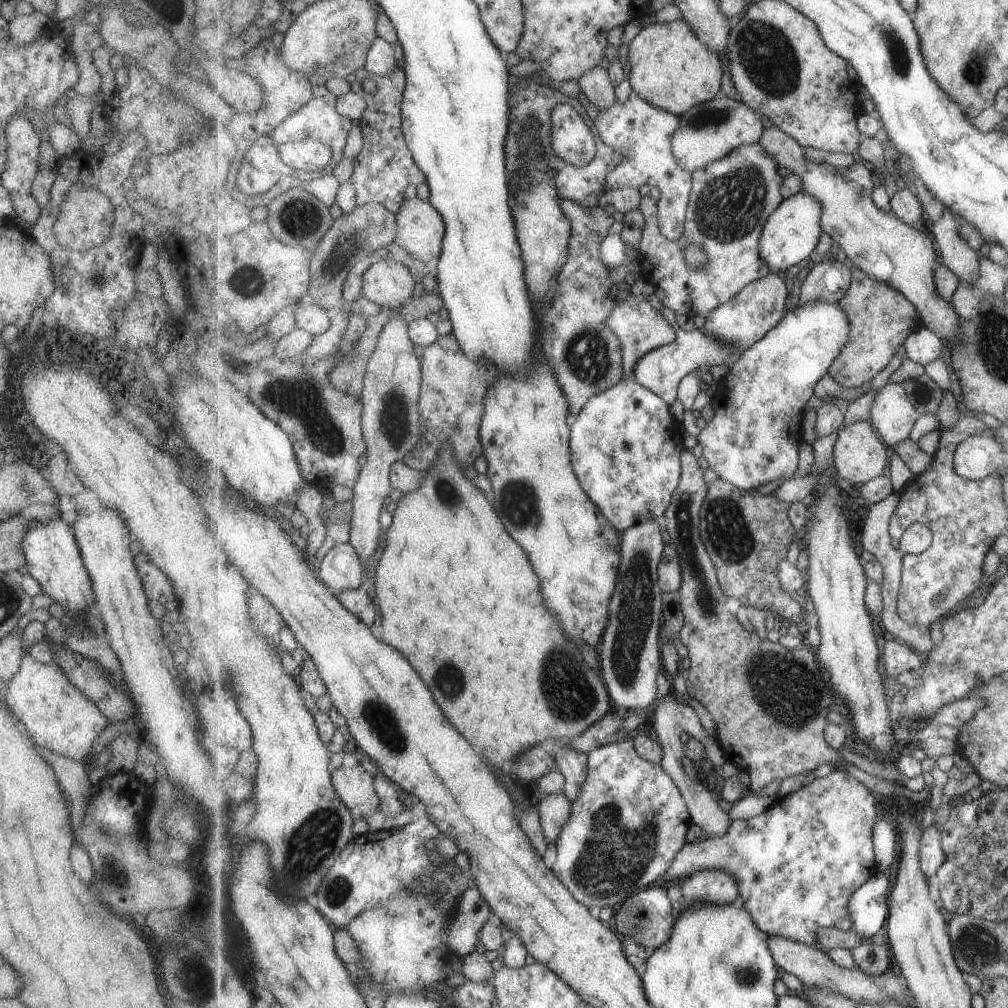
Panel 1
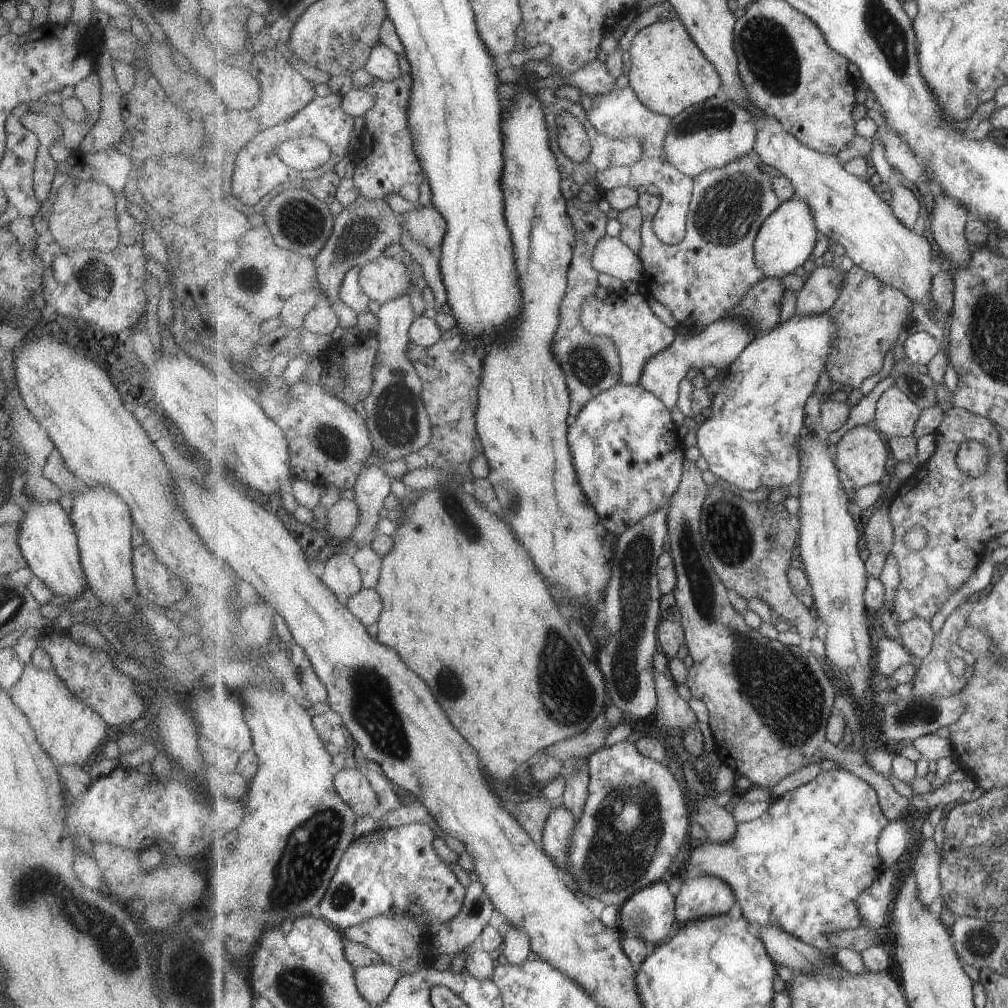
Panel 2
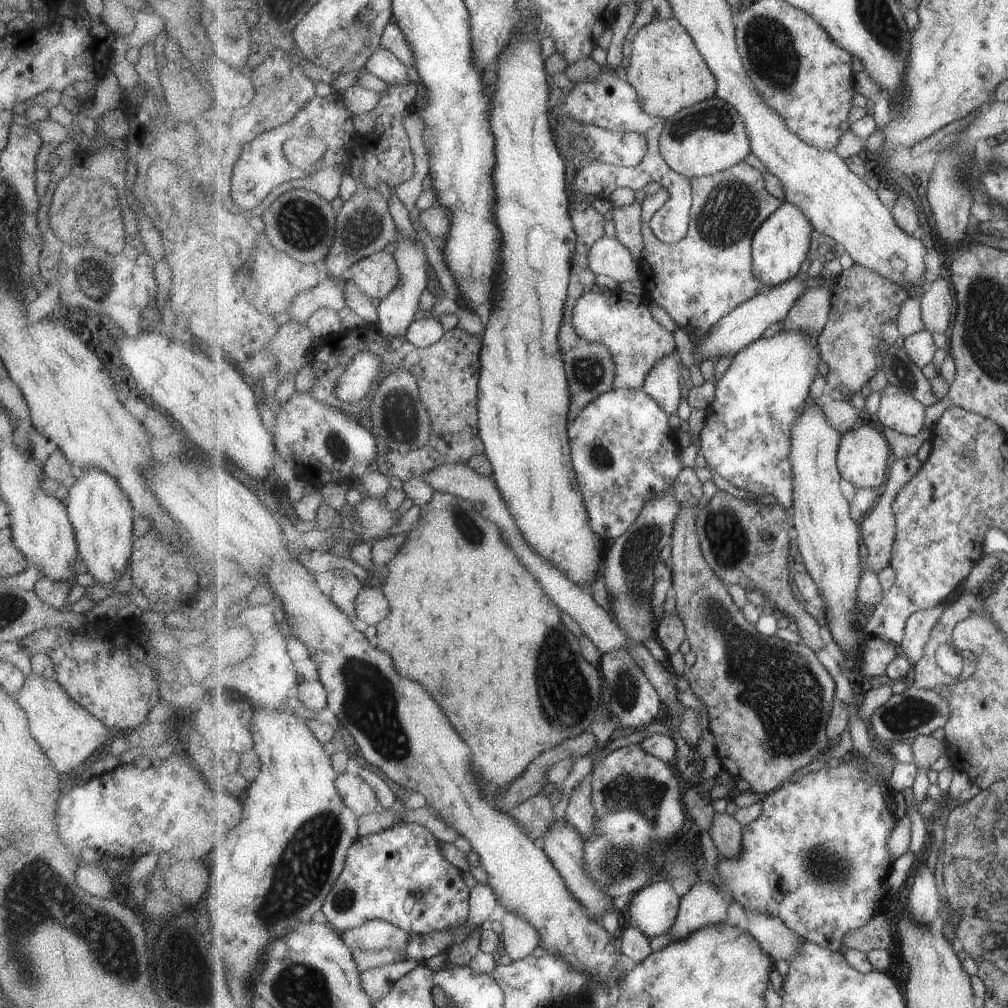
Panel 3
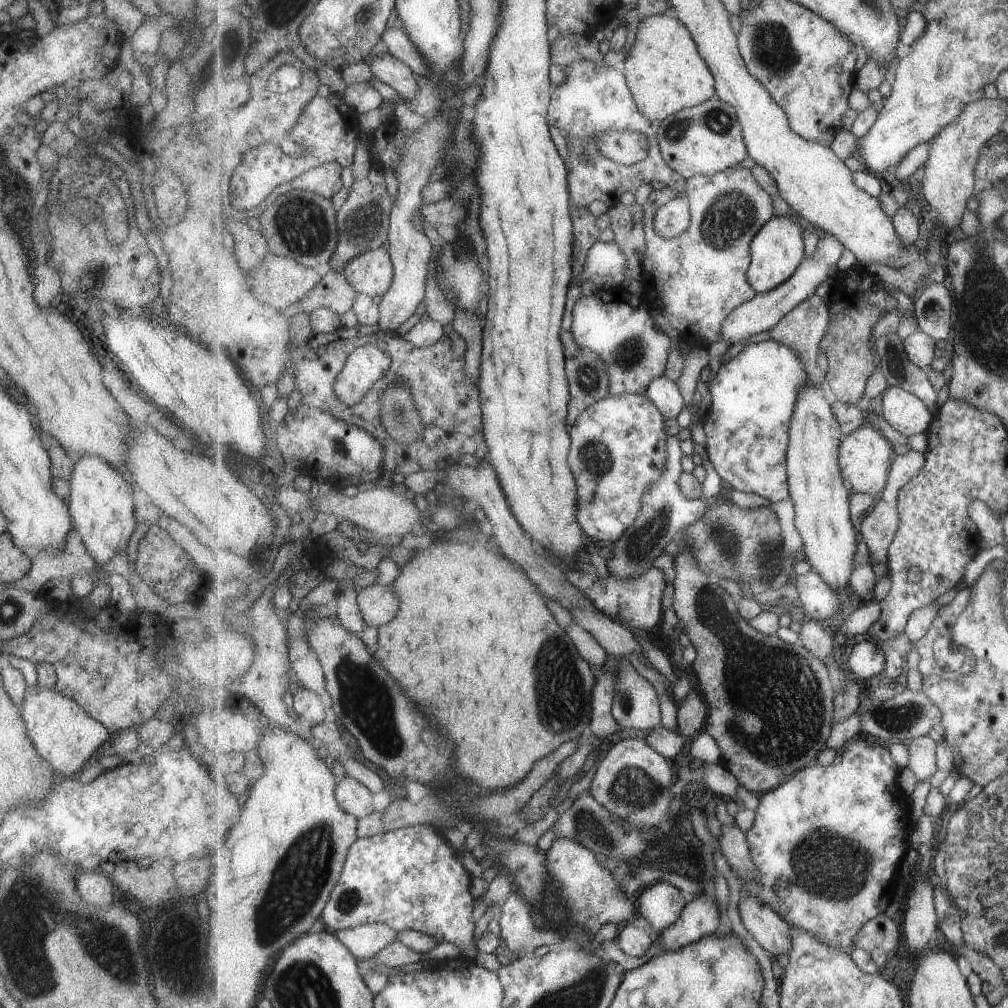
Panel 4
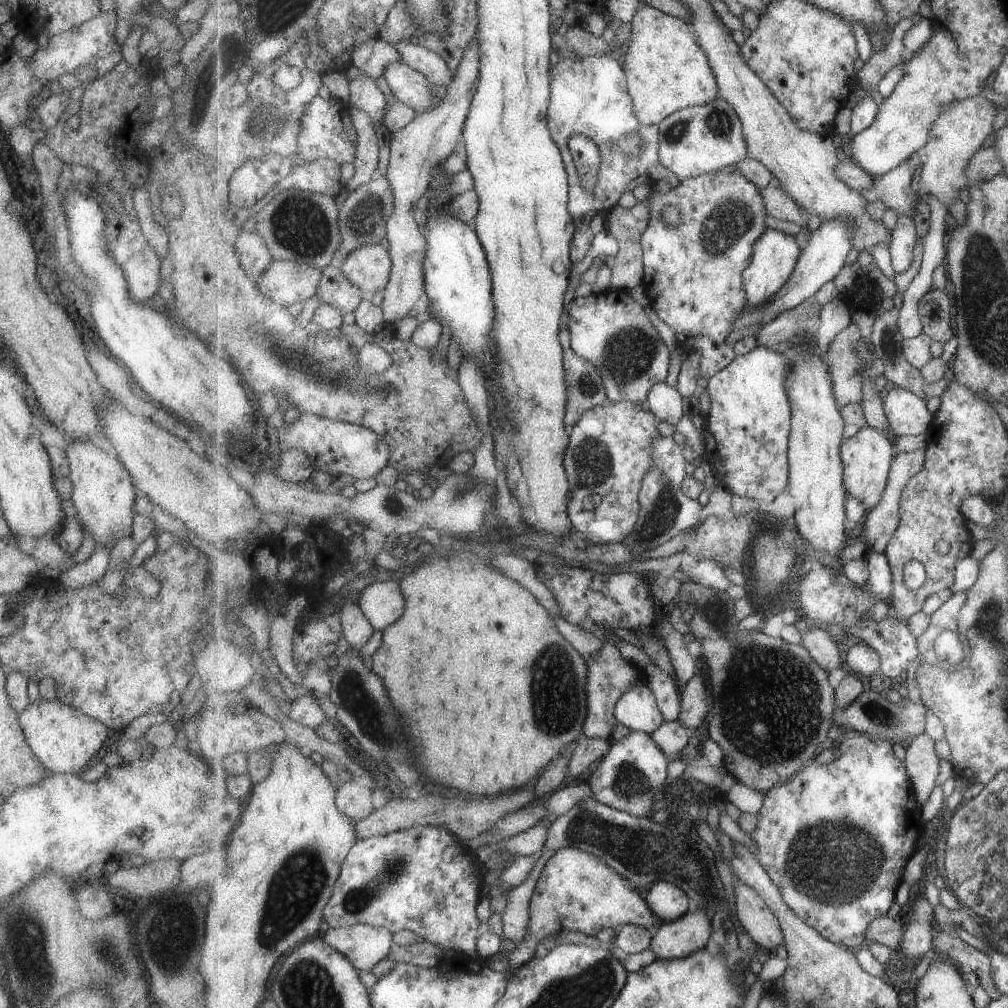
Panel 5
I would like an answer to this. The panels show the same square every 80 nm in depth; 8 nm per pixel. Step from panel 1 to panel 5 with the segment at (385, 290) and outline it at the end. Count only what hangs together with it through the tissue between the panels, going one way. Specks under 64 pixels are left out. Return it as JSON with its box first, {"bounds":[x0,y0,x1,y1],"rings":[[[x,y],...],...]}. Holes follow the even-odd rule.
{"bounds":[341,244,392,296],"rings":[[[381,244],[354,250],[341,266],[346,277],[367,296],[384,291],[392,277],[392,254]]]}

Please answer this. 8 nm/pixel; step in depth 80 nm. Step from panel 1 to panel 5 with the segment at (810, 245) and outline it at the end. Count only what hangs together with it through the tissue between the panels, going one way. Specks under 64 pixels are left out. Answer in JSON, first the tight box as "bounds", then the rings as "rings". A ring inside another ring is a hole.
{"bounds":[744,228,803,309],"rings":[[[768,228],[767,232],[755,244],[751,264],[744,272],[744,289],[748,294],[748,306],[756,309],[777,296],[784,284],[791,278],[803,250],[793,235],[783,234],[779,230]]]}

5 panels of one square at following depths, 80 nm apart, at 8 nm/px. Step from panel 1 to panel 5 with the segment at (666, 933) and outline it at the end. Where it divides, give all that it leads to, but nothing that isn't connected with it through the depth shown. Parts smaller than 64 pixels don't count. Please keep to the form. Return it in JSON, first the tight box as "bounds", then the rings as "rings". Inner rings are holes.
{"bounds":[645,881,690,925],"rings":[[[659,881],[652,885],[645,900],[663,925],[685,916],[689,910],[690,896],[684,887],[671,881]]]}

